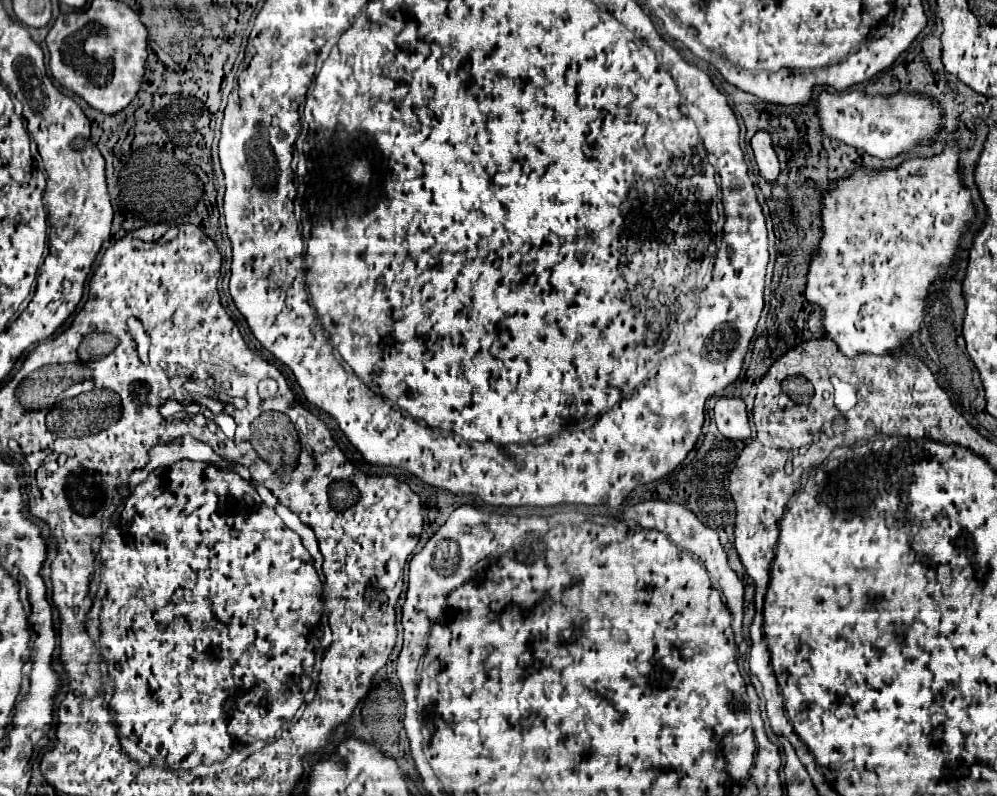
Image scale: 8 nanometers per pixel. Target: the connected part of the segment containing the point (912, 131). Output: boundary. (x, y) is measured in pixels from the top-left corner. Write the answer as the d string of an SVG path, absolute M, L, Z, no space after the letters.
M822 90L816 96L816 114L826 136L862 148L878 158L892 158L916 144L928 144L940 130L940 110L928 96L922 94L894 94L888 98L874 96L874 102L864 92L830 94Z

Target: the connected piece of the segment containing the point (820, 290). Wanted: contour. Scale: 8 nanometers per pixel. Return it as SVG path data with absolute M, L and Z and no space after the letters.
M952 138L952 142L948 142L944 146L944 150L940 154L934 154L930 158L908 158L904 160L898 168L888 170L876 170L870 172L866 168L856 168L852 172L852 176L846 178L838 178L834 188L824 190L822 192L822 206L820 206L820 220L822 220L822 238L818 244L818 250L812 254L810 260L810 270L808 270L808 282L806 282L806 300L814 306L818 306L822 310L822 330L824 334L838 346L838 350L848 356L860 356L860 354L890 354L896 356L900 354L906 344L912 340L914 334L920 332L924 318L928 314L930 308L930 288L934 286L934 282L938 278L946 278L946 272L950 272L950 268L954 266L954 260L958 258L958 250L960 250L960 240L964 236L964 232L968 230L972 218L976 218L976 206L972 200L970 190L962 184L962 176L960 176L960 144L956 138Z

